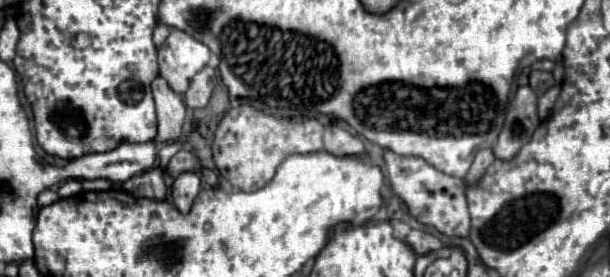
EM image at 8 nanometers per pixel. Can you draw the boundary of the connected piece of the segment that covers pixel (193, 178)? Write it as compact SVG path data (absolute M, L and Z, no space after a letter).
M183 172L173 180L173 188L171 188L171 196L173 196L173 204L177 206L179 212L189 212L191 204L195 200L195 196L199 194L201 188L201 178L199 172Z

